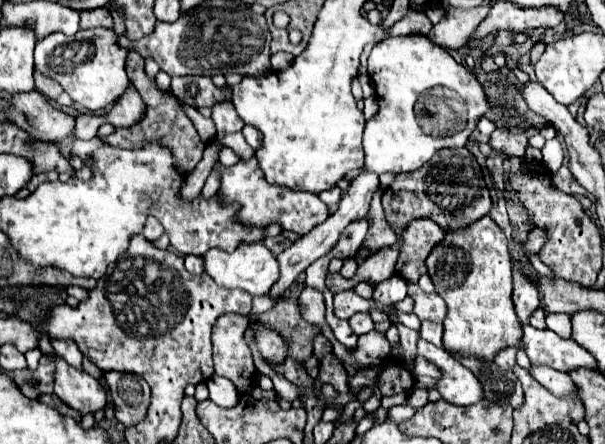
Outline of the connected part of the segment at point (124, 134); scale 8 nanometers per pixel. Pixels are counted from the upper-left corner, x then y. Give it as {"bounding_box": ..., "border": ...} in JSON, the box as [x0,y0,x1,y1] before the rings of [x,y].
{"bounding_box":[100,50,204,172],"border":[[[136,50],[128,52],[126,72],[128,72],[130,82],[136,86],[136,90],[140,92],[140,96],[142,96],[142,100],[146,104],[146,114],[144,114],[144,118],[140,122],[136,122],[136,124],[132,124],[128,128],[116,128],[112,134],[102,136],[100,140],[104,140],[110,146],[122,146],[122,148],[138,148],[138,146],[146,144],[148,140],[158,140],[160,144],[166,144],[174,152],[176,164],[178,164],[178,168],[182,172],[192,172],[194,166],[202,160],[202,152],[204,152],[204,142],[200,140],[192,120],[186,116],[180,102],[170,92],[160,90],[156,86],[156,80],[146,74],[144,58]]]}

